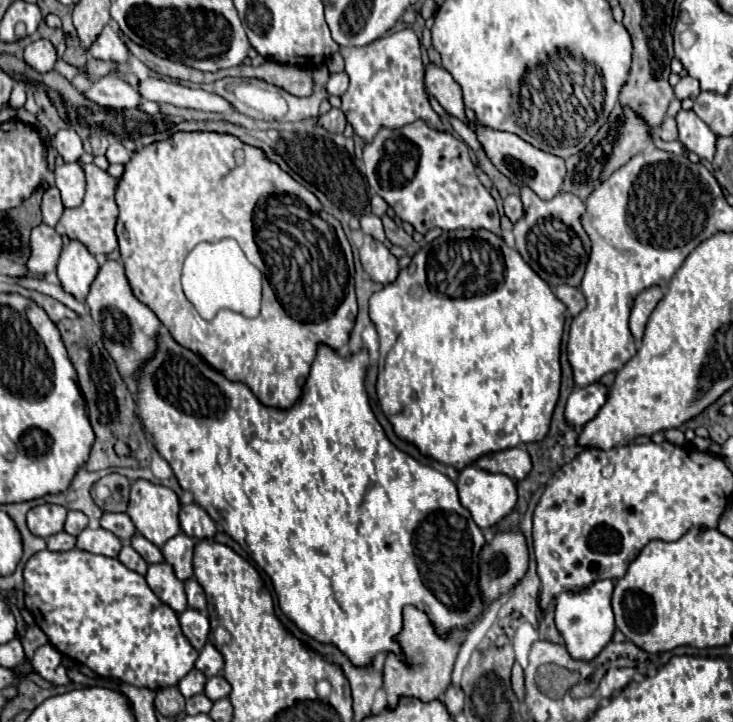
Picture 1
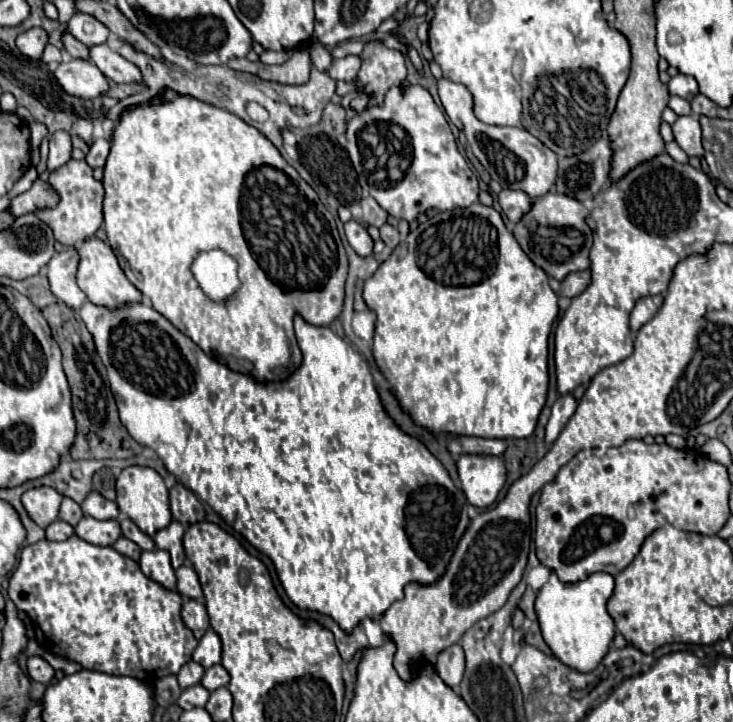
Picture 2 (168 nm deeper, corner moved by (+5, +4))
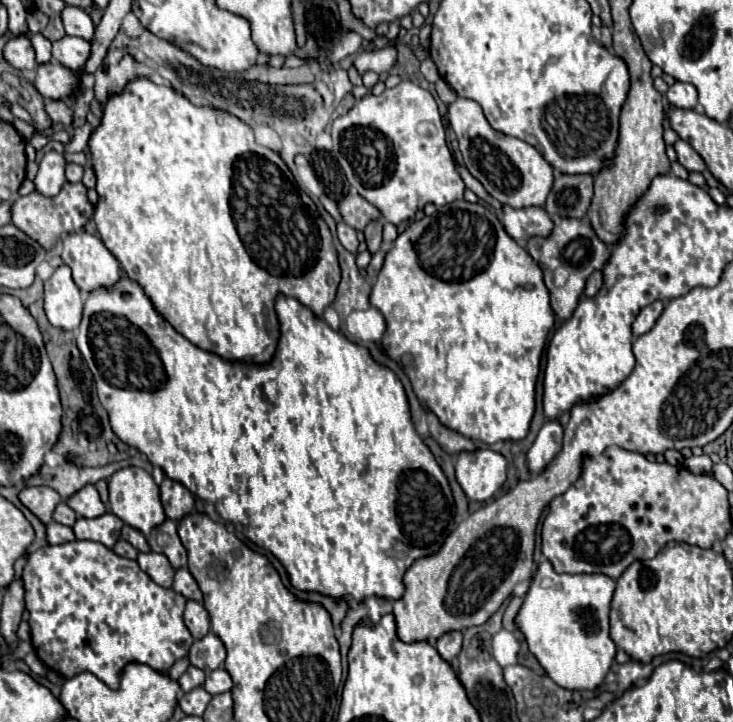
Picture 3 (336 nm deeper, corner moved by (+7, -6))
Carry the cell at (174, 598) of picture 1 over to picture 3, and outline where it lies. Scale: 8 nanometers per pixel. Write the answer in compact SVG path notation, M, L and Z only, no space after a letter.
M155 551L139 553L137 563L139 563L139 567L141 567L157 585L161 585L161 587L171 587L171 585L173 585L175 569L171 567L169 559L167 559L163 553L155 553Z

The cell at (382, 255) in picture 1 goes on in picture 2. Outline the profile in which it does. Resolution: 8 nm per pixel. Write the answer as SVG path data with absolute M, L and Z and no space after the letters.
M349 221L345 223L345 235L349 245L355 249L355 253L359 257L371 257L373 255L373 239L369 237L367 229L361 227L357 221Z

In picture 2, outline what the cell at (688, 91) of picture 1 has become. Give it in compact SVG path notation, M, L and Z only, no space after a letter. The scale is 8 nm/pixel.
M677 73L675 77L671 77L669 81L669 93L671 95L679 95L687 101L691 101L691 97L695 97L699 93L697 89L697 81L689 75L683 75L683 73Z

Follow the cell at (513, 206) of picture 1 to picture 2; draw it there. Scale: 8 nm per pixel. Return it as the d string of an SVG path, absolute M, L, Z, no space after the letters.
M503 189L499 193L499 205L509 223L515 225L515 221L519 221L519 217L523 217L523 213L527 213L527 209L531 207L531 197L527 197L527 193L523 191Z

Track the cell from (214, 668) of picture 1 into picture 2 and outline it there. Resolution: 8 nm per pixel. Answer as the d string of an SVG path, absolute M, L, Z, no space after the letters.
M209 629L201 637L201 641L199 641L199 645L197 645L195 653L193 653L193 661L199 663L205 669L221 663L221 639L213 629Z

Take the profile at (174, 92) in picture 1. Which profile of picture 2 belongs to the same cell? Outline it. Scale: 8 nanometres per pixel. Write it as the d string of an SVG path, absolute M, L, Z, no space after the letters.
M97 45L91 47L91 61L103 71L103 75L113 81L113 83L143 83L143 75L139 71L137 65L129 63L127 59L123 59L121 55L117 55L115 51L111 51L107 45Z

